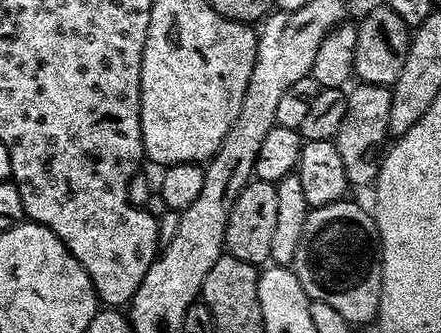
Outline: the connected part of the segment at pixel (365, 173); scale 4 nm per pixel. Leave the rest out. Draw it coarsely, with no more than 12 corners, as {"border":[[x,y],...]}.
{"border":[[354,84],[335,144],[350,186],[372,186],[392,88]]}

